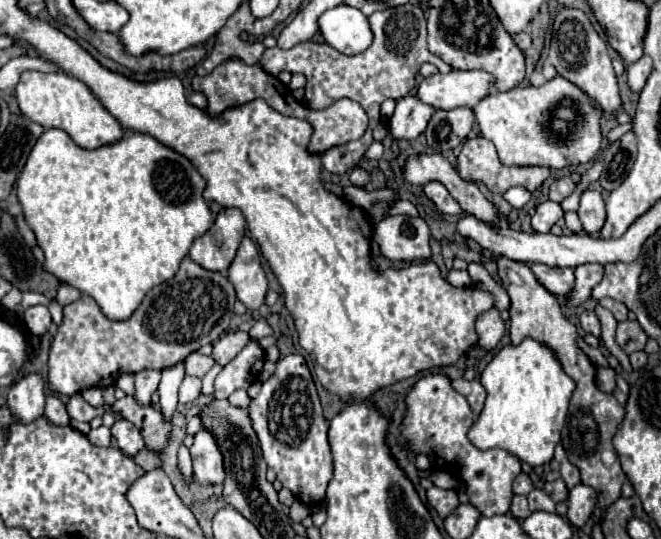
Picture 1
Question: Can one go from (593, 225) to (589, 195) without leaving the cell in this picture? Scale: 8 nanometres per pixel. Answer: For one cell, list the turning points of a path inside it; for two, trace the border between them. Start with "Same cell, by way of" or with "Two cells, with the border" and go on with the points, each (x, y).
Same cell, by way of (598, 220)

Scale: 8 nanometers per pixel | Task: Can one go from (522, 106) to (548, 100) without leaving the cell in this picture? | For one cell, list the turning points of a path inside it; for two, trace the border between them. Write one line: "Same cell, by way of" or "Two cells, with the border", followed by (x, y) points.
Same cell, by way of (533, 99)

